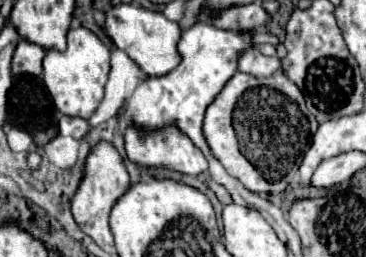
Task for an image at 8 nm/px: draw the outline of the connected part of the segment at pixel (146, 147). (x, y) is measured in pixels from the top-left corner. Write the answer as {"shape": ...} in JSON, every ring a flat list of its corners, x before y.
{"shape":[[168,125,162,129,138,129,138,127,126,127,124,131,124,141,126,141,126,153,132,163,138,167,168,167,186,175,200,175,202,171,208,169,208,161,204,153,182,133,176,125]]}

